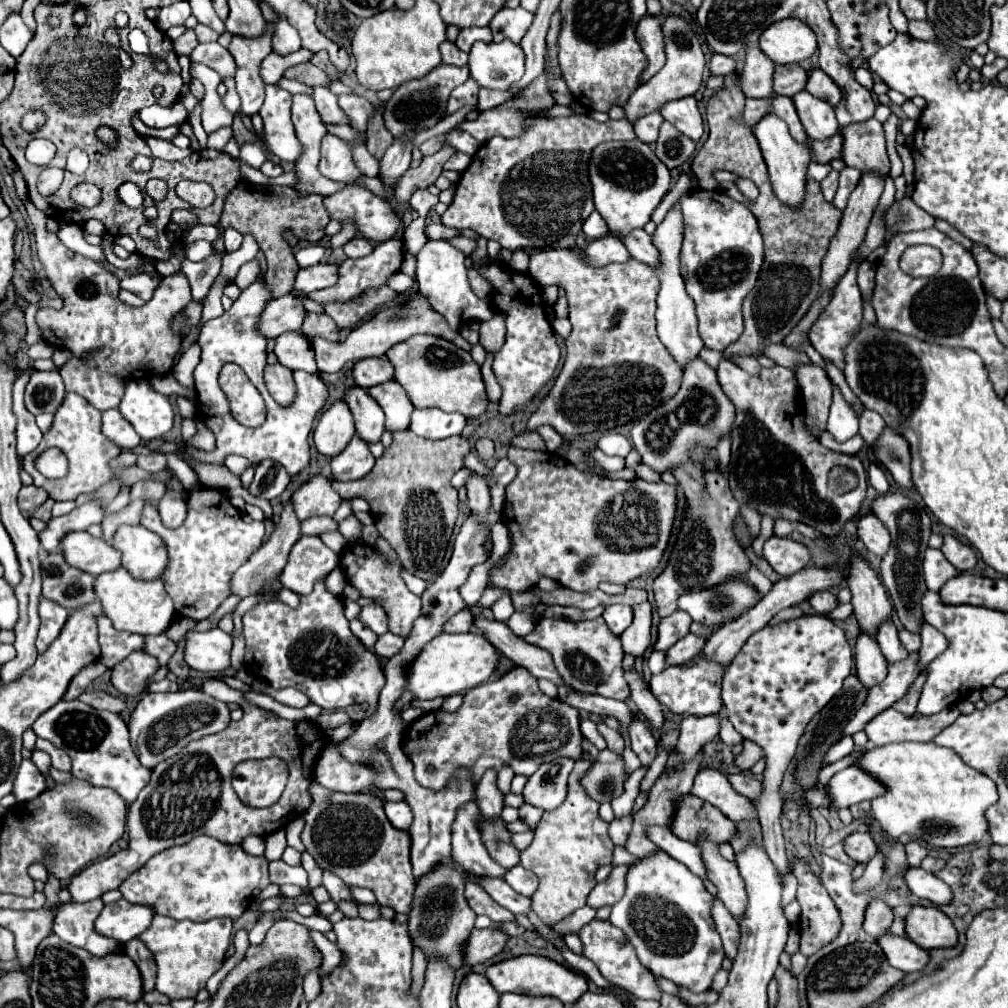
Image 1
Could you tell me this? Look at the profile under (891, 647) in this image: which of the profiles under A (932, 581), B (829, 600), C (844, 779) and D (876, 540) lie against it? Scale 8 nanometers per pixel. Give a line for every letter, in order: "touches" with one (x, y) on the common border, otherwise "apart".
A: apart
B: apart
C: apart
D: apart

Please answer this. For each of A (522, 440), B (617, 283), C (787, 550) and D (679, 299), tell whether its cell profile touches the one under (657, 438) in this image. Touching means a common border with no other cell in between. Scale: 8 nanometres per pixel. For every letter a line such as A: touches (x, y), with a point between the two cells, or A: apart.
A: apart
B: touches (664, 400)
C: apart
D: touches (688, 359)

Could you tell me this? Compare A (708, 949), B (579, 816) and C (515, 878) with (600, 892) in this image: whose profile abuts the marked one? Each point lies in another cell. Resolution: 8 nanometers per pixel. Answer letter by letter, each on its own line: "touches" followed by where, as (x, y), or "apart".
A: touches (625, 887)
B: touches (589, 893)
C: apart

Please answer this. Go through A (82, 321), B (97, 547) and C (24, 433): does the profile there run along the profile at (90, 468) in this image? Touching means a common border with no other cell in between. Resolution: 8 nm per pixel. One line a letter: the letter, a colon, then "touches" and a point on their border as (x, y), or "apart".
A: touches (85, 399)
B: apart
C: touches (36, 448)

